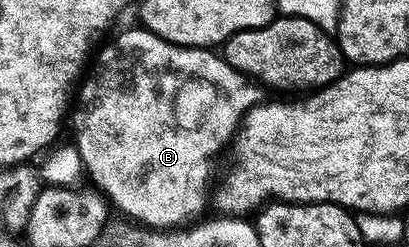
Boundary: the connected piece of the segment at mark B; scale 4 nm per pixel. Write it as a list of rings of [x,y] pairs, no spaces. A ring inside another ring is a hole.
[[[143,27],[135,28],[118,34],[112,42],[109,40],[95,54],[94,60],[91,62],[90,68],[79,86],[78,96],[75,98],[74,108],[70,113],[72,129],[76,132],[74,144],[78,155],[81,156],[83,172],[86,174],[87,180],[90,179],[97,185],[93,186],[103,194],[109,206],[115,212],[116,209],[120,212],[117,214],[123,215],[125,218],[131,219],[133,222],[153,231],[172,231],[177,227],[184,227],[189,223],[195,222],[201,216],[199,213],[207,207],[208,188],[212,185],[212,157],[218,156],[231,141],[233,144],[234,138],[237,136],[246,116],[256,106],[261,104],[260,91],[262,89],[251,77],[247,77],[245,73],[240,73],[234,67],[230,67],[230,63],[226,63],[223,56],[211,48],[191,49],[185,45],[175,45],[158,35],[154,35],[149,29]]]

